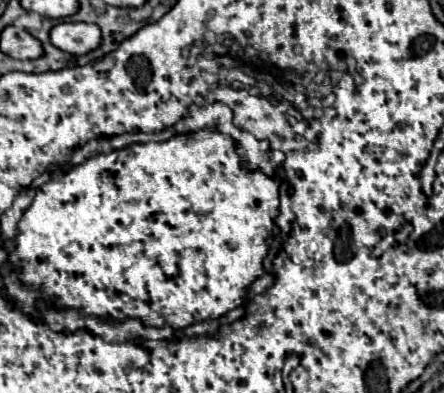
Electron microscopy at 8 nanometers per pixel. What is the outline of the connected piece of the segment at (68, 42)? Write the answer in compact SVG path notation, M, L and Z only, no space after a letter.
M58 23L50 31L50 41L72 55L86 55L100 47L102 31L94 23Z

